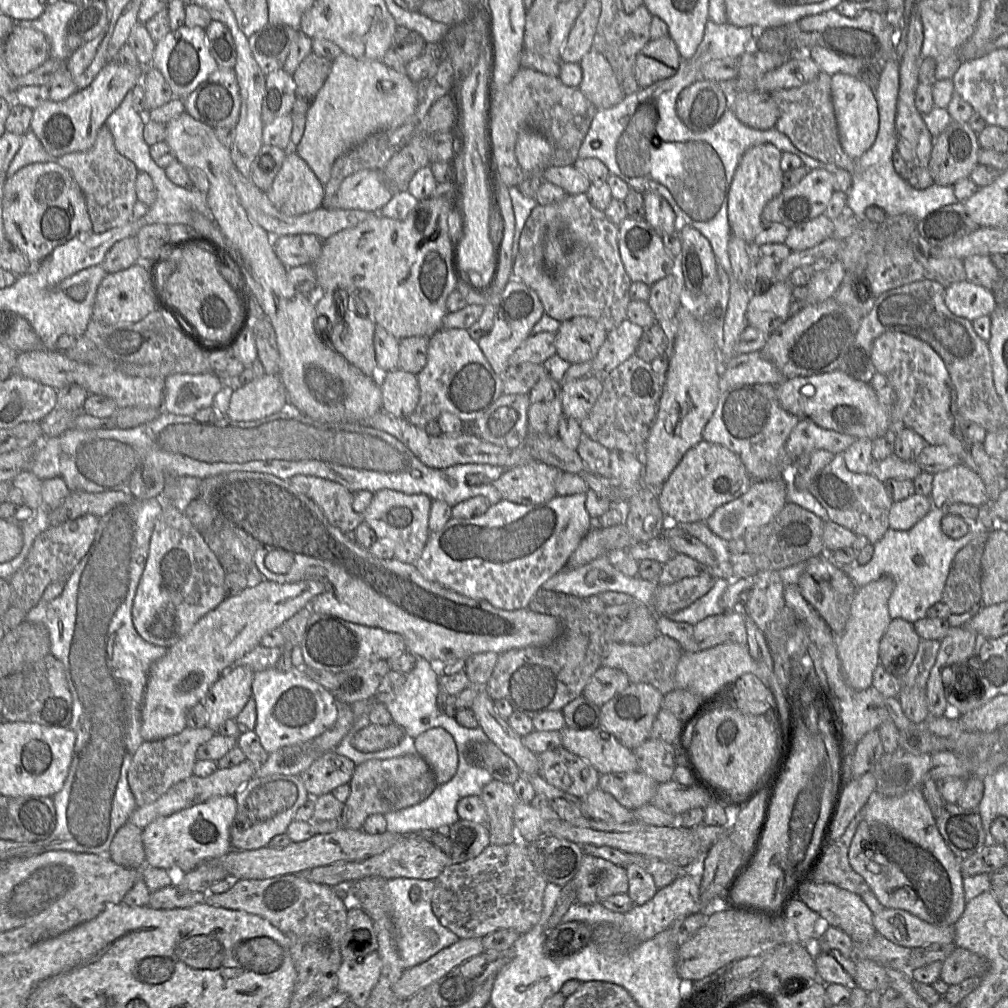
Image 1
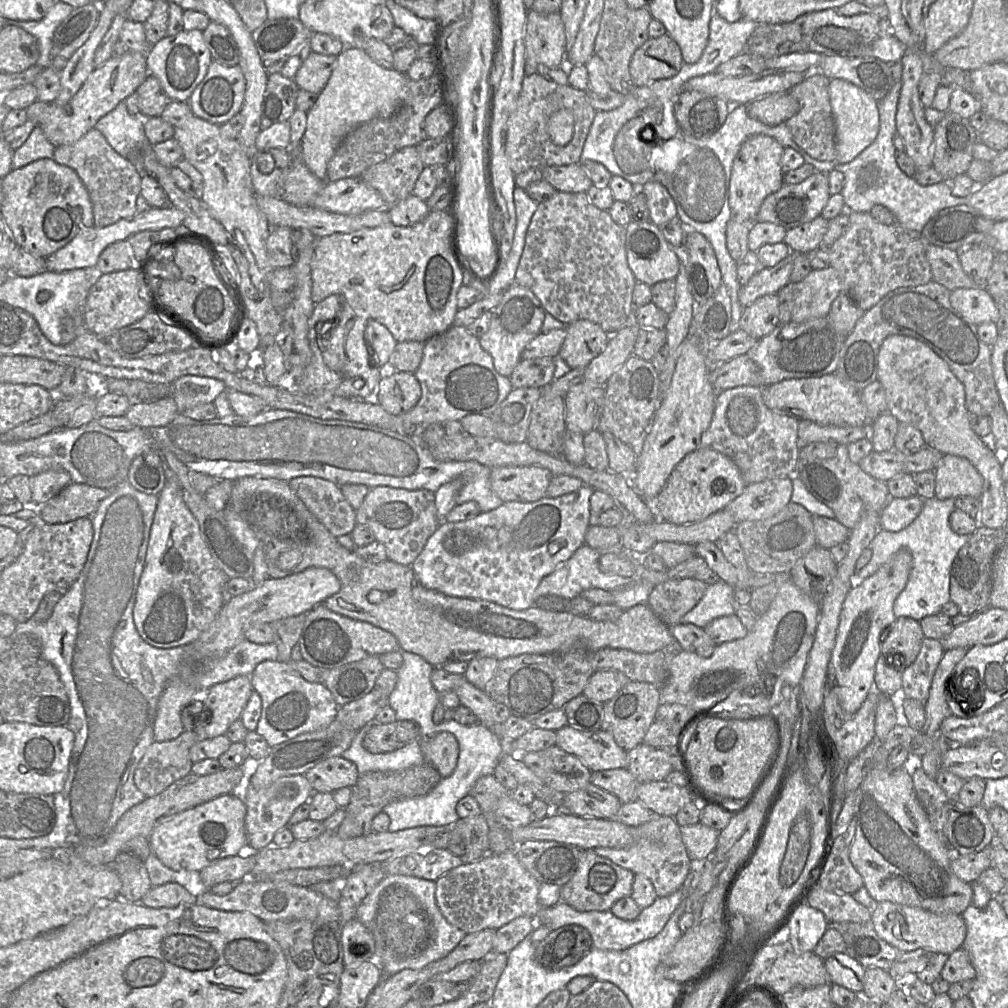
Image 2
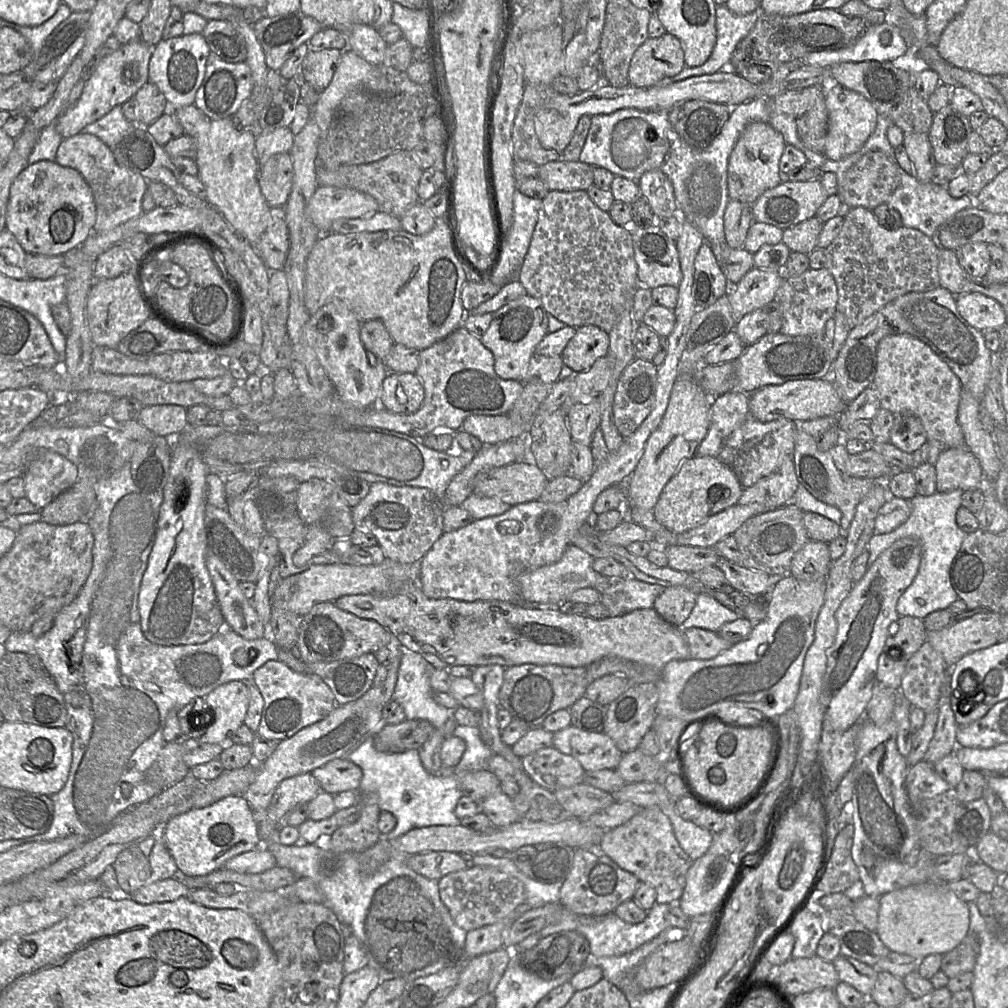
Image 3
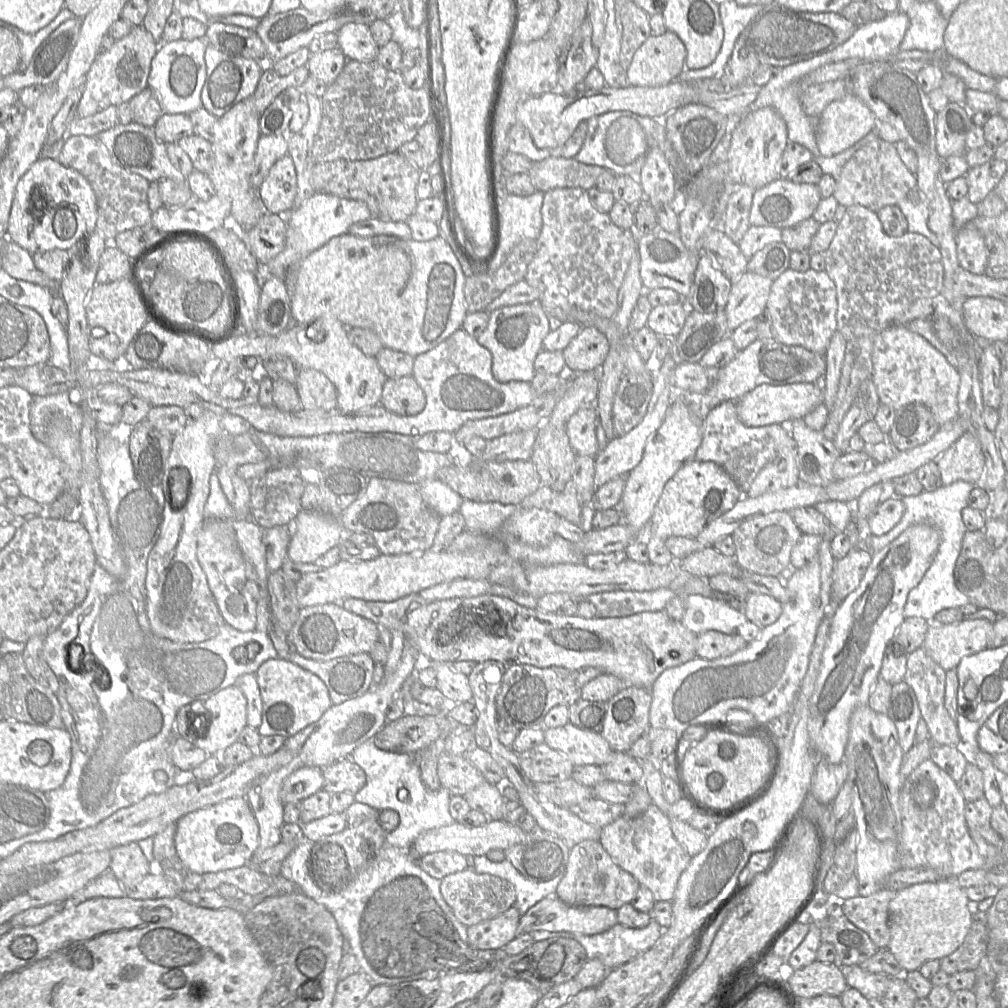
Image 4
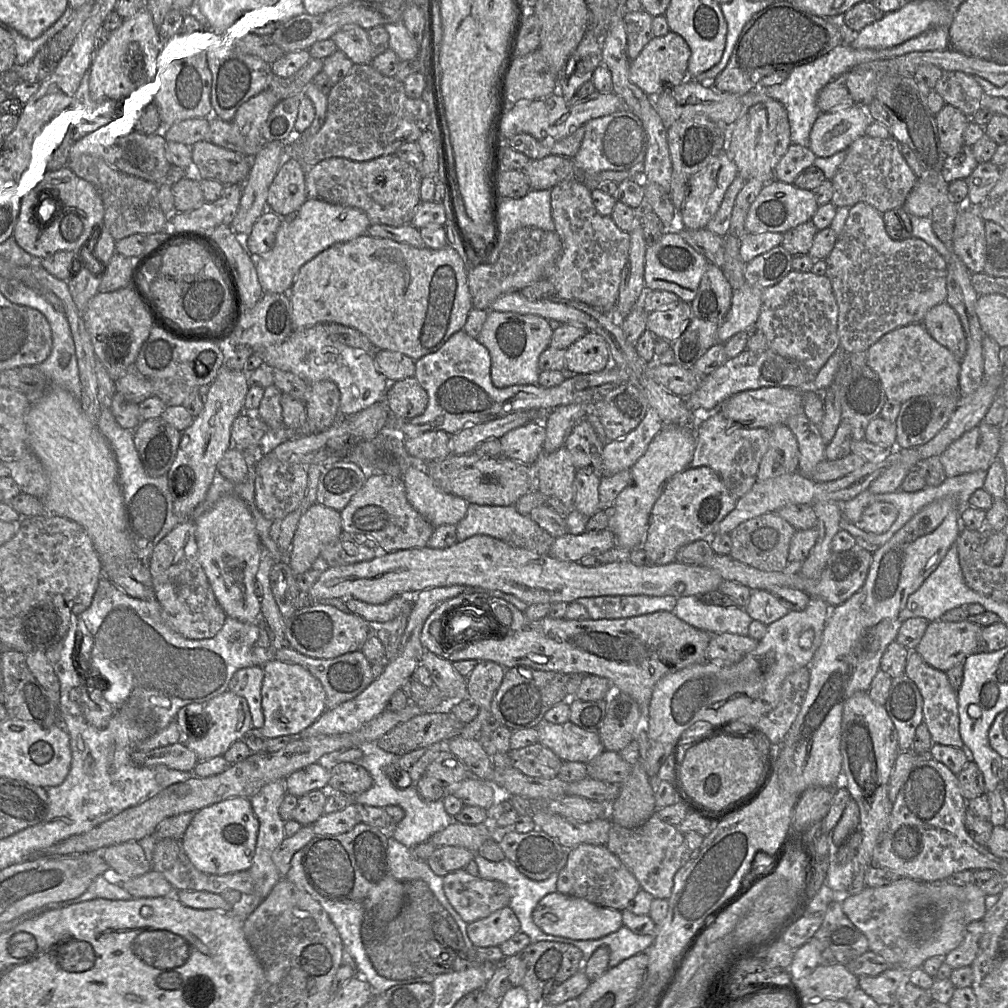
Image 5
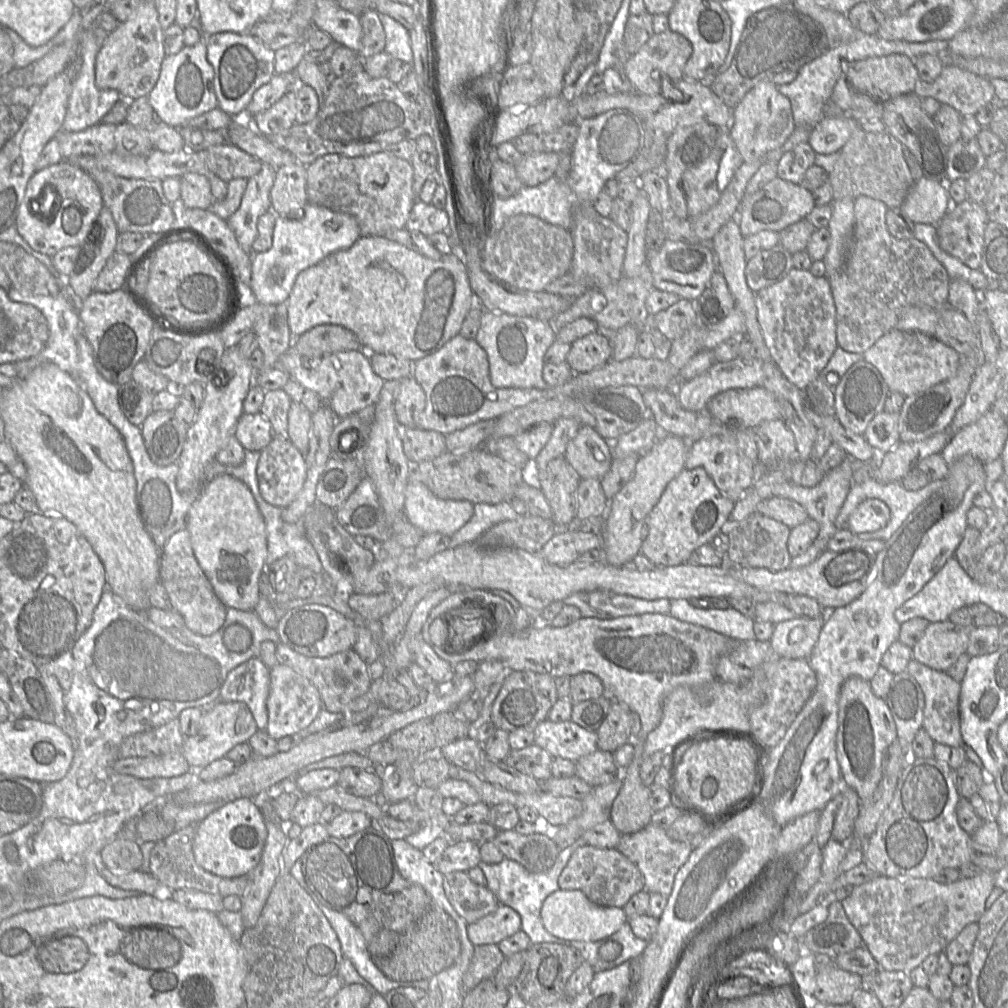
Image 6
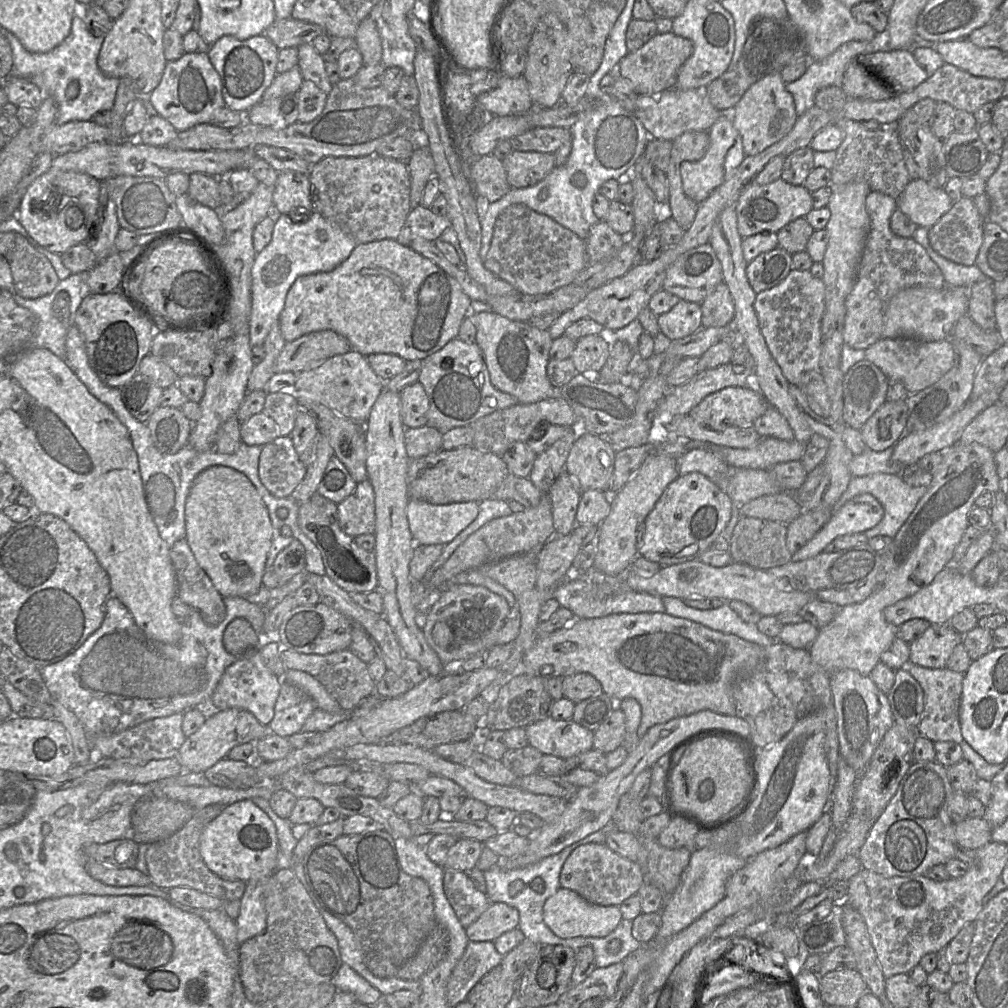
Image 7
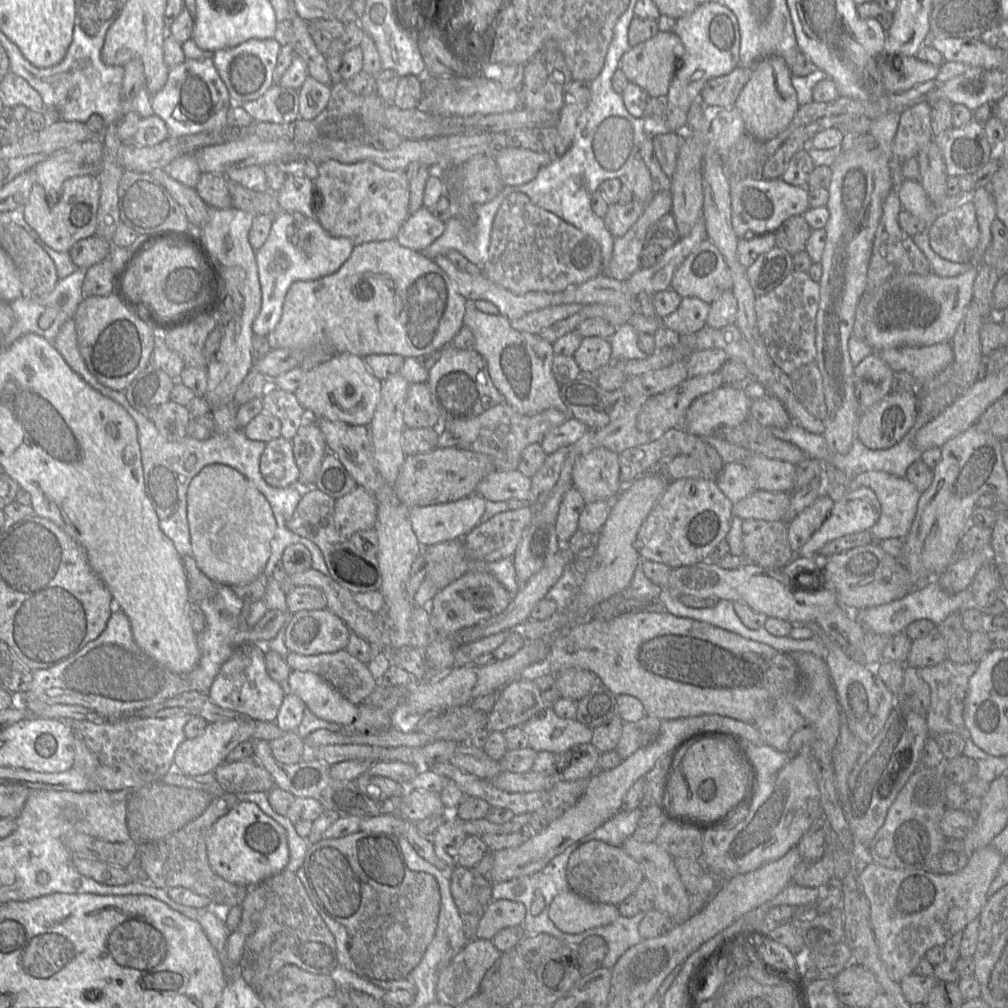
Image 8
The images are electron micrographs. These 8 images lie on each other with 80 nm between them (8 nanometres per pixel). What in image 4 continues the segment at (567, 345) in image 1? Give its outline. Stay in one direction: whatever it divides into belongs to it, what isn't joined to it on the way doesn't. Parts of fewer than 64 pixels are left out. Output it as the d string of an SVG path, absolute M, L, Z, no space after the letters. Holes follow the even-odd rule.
M582 326L562 351L566 366L574 374L598 370L607 357L609 341L592 326Z

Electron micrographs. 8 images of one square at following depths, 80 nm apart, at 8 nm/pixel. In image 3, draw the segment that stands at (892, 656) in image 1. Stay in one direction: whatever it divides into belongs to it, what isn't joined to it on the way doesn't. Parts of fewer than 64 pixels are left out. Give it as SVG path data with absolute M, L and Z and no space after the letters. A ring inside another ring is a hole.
M903 616L897 621L896 627L887 637L884 649L900 649L900 658L908 661L912 655L923 645L927 638L927 630L923 619L913 616Z

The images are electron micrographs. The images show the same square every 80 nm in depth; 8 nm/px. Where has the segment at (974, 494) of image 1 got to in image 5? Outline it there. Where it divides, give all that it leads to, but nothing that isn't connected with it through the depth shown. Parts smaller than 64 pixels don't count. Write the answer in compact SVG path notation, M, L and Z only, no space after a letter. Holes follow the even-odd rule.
M981 422L954 441L940 455L946 477L955 477L978 470L987 471L998 459L1000 447L999 427Z

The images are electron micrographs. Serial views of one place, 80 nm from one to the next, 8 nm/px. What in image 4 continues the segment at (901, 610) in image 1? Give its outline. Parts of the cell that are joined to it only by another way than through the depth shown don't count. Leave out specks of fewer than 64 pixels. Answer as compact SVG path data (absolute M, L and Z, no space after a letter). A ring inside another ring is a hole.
M955 481L950 485L942 485L932 492L923 491L919 495L903 496L902 502L905 511L898 522L886 534L876 536L868 535L868 548L872 553L876 553L895 540L908 527L927 523L936 528L940 534L940 544L937 553L924 574L922 580L908 594L904 606L903 614L908 617L922 617L927 621L933 621L934 616L941 610L948 608L959 608L969 604L969 598L963 594L952 581L952 570L960 554L963 536L967 529L962 521L961 512L968 506L968 498L974 484L966 481Z

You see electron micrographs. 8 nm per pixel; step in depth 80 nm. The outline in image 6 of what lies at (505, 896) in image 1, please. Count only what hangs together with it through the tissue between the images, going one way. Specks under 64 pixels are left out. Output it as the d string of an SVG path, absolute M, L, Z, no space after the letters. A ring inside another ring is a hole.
M464 871L443 875L443 889L452 907L467 923L492 913L500 905L486 886L474 883Z

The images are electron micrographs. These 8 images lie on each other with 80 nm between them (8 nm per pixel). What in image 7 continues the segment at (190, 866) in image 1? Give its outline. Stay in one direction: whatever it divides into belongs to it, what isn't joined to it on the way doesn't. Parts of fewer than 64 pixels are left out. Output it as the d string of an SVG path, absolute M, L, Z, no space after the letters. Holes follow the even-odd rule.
M251 799L225 806L204 828L199 851L206 866L216 875L228 880L247 882L271 875L278 868L279 844L275 824Z

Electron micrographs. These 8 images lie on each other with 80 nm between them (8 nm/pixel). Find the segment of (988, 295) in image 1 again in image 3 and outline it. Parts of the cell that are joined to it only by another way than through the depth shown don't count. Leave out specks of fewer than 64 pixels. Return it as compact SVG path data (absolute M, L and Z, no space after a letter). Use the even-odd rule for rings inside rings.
M979 292L959 294L956 306L960 315L981 332L997 330L1007 324L1002 306L993 298Z

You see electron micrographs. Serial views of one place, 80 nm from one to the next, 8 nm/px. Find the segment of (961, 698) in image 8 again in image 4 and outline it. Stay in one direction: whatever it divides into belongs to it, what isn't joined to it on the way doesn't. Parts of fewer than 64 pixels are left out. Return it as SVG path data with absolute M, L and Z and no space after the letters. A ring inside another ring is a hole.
M922 647L908 655L905 681L915 692L921 712L921 718L926 722L930 738L937 745L961 745L956 720L944 706L946 671L939 666Z

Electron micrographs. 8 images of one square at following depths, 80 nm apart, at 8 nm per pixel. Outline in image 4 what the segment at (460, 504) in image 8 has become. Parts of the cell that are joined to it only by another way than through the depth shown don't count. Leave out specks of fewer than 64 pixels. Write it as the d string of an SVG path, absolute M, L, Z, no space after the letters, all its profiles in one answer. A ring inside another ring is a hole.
M431 478L417 484L426 505L440 517L460 510L463 498L448 485L437 478Z

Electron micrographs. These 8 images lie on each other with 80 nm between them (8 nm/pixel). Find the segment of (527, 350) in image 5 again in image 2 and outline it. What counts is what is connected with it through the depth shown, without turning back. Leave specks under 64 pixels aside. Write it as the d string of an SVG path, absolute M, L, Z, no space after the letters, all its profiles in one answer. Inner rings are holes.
M514 283L503 292L500 303L491 312L489 329L479 338L479 343L491 355L496 372L510 377L526 345L541 333L545 310L529 289Z

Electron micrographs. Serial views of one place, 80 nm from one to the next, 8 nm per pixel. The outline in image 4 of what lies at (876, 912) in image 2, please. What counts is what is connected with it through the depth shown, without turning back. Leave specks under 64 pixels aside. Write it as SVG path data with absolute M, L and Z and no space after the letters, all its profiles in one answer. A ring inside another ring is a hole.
M944 878L936 882L917 883L898 890L896 896L890 901L888 906L890 941L887 946L887 950L889 950L894 955L894 957L896 958L900 966L903 968L904 972L918 970L921 967L921 965L927 960L931 960L931 959L941 960L943 957L954 952L963 943L966 935L968 934L971 928L971 924L973 922L971 905L973 904L970 903L964 891L964 888L959 886L954 879L950 879L950 878Z

